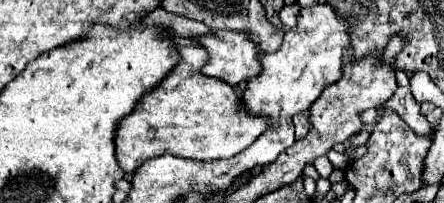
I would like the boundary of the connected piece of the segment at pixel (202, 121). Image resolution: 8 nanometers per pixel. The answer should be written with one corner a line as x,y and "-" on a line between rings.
194,45
178,47
178,53
182,61
172,69
172,73
158,85
158,89
150,91
140,99
140,105
136,105
130,117
124,117
124,121
120,121
120,129
116,131
114,143
116,143
118,165
126,173
134,173
146,159
152,159
164,153
186,157
186,159
198,159
198,161
228,159
244,151
250,143
256,141
256,137
260,137
270,127
270,117
246,113
242,99
232,85
200,73
200,69
204,67
204,61
208,61
208,53
202,47
194,47

